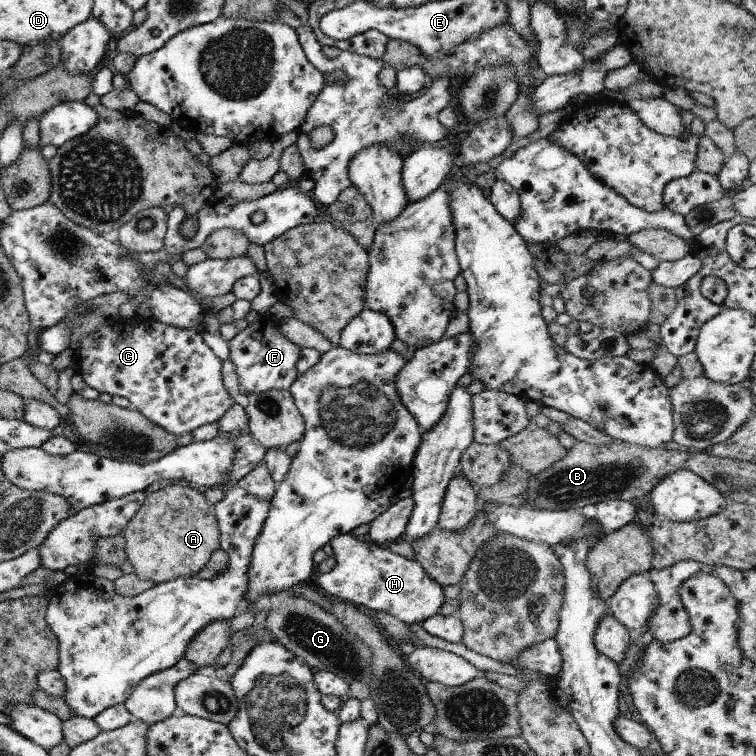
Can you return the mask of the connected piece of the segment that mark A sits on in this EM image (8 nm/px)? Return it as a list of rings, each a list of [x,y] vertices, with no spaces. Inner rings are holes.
[[[164,483],[156,491],[145,493],[145,498],[137,512],[127,521],[122,530],[124,553],[128,570],[139,580],[163,583],[176,578],[195,577],[207,561],[213,550],[219,549],[219,531],[213,505],[203,495],[203,490],[196,486]]]

